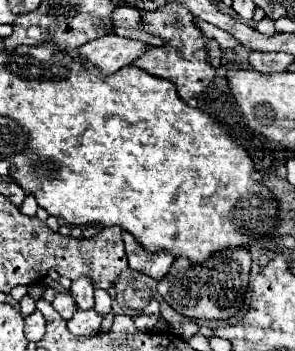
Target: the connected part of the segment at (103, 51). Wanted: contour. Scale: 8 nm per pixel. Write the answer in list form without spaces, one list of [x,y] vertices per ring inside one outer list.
[[[105,34],[81,46],[79,52],[81,52],[81,58],[93,62],[103,74],[115,74],[119,68],[133,64],[133,60],[145,54],[147,44],[127,40],[115,34]]]

